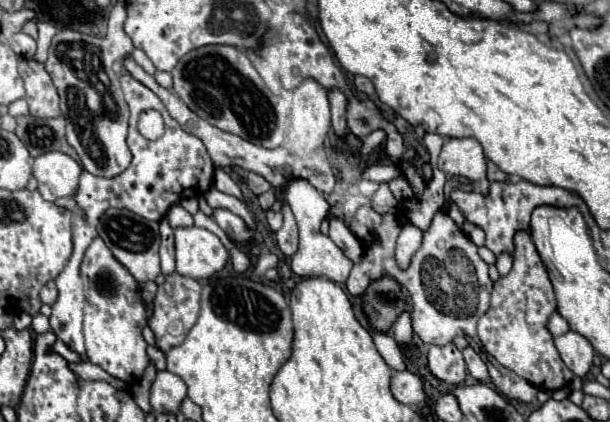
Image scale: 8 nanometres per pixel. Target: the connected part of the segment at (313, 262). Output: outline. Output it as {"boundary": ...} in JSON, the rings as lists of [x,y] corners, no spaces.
{"boundary":[[[290,180],[284,186],[284,198],[292,208],[298,222],[298,230],[300,230],[300,246],[298,246],[298,252],[292,256],[292,270],[298,276],[324,276],[334,280],[336,284],[344,284],[354,262],[326,234],[320,232],[320,224],[324,216],[330,212],[330,206],[324,200],[322,192],[318,192],[306,180]]]}

